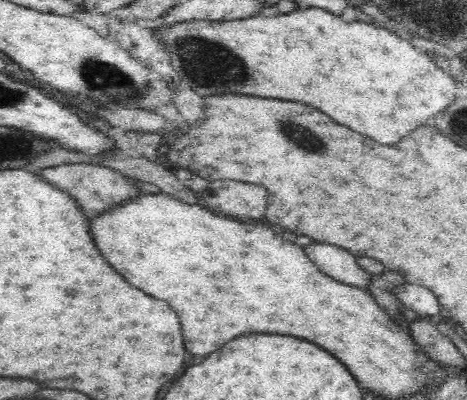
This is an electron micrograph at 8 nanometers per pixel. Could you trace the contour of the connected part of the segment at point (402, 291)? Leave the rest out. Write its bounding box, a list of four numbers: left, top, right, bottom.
[395,285,439,319]

